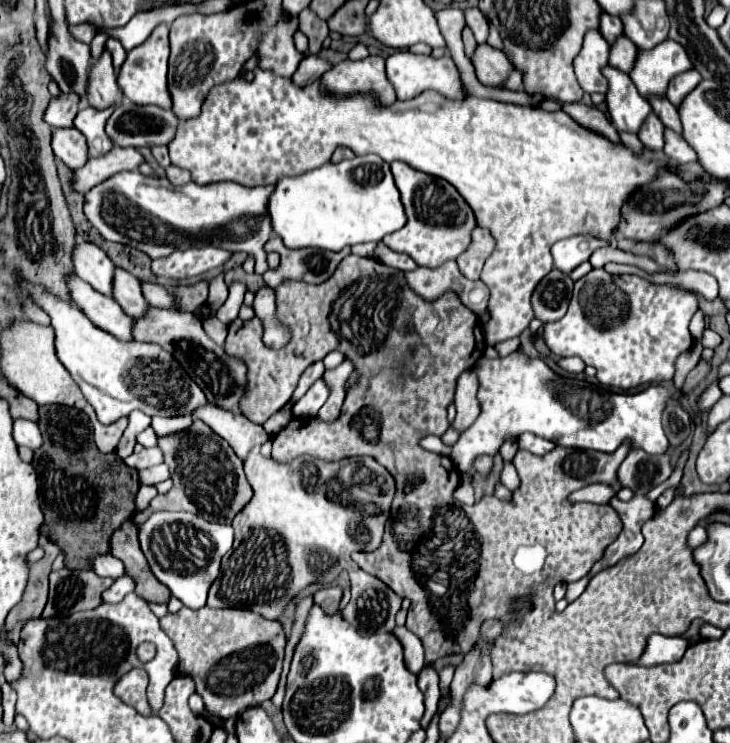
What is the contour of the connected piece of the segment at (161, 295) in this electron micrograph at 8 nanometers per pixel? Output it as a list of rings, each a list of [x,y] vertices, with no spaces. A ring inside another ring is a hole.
[[[141,281],[141,289],[143,289],[143,293],[145,293],[145,299],[147,299],[151,305],[155,305],[155,307],[165,307],[165,309],[175,309],[175,305],[173,305],[173,295],[171,295],[165,287],[161,287],[161,285],[157,285],[157,283]]]

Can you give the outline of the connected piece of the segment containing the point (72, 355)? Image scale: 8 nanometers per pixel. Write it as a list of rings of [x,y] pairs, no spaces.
[[[19,271],[17,287],[25,291],[37,303],[37,307],[49,315],[51,329],[55,333],[55,353],[75,383],[81,387],[85,399],[93,405],[101,423],[109,425],[119,417],[127,417],[135,409],[151,417],[191,415],[193,409],[207,403],[205,393],[199,389],[199,385],[191,381],[185,371],[173,365],[173,355],[161,349],[161,345],[149,345],[135,339],[121,341],[117,337],[111,337],[111,333],[93,325],[79,307],[51,295],[43,285],[27,281]]]

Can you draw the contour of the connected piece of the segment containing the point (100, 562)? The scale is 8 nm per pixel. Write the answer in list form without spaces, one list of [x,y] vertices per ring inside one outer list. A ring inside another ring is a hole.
[[[105,553],[105,555],[97,555],[93,557],[93,563],[91,563],[91,569],[101,575],[101,577],[121,577],[125,571],[123,571],[123,565],[117,557],[113,557],[111,553]]]

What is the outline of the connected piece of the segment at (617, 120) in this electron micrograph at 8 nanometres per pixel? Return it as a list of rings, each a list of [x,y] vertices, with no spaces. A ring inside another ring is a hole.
[[[611,65],[601,69],[601,73],[605,73],[605,79],[609,83],[605,101],[607,101],[607,109],[615,129],[637,133],[645,117],[653,111],[649,101],[645,101],[645,97],[637,93],[627,73],[621,73],[619,69],[613,69]]]

